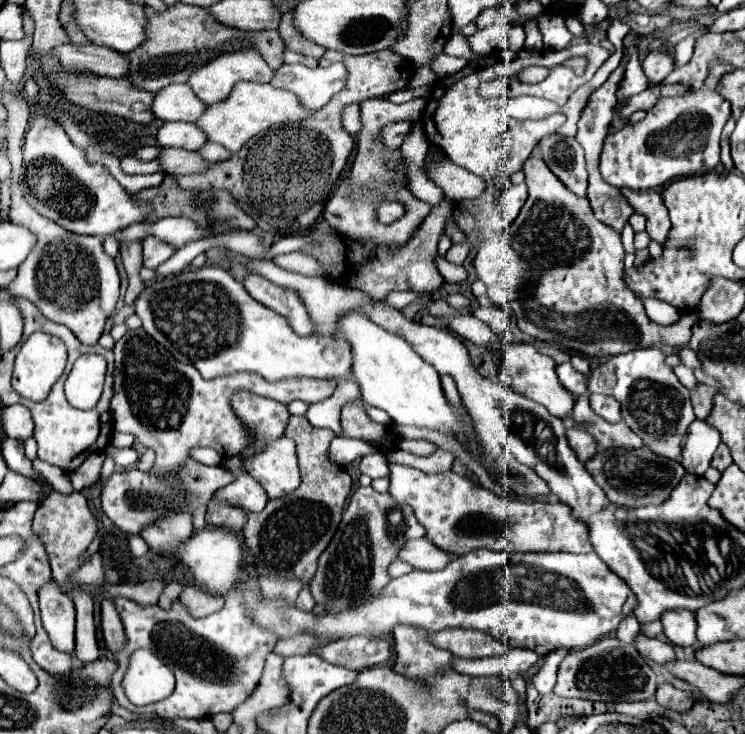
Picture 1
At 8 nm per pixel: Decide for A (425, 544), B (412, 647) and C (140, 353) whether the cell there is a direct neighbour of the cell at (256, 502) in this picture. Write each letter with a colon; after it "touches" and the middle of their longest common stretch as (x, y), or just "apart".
A: apart
B: apart
C: touches (231, 456)

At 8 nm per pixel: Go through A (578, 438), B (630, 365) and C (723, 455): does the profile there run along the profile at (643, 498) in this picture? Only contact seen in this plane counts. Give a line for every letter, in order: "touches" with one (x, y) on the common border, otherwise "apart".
A: touches (592, 456)
B: touches (661, 454)
C: apart

